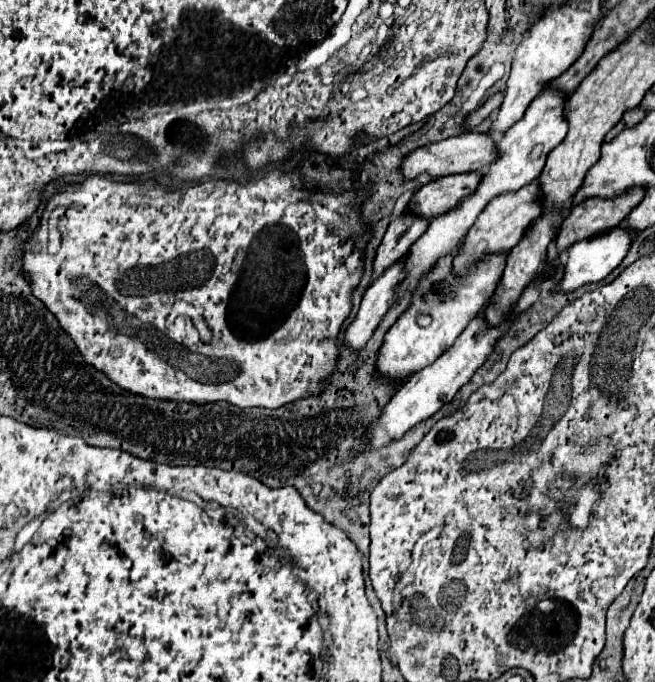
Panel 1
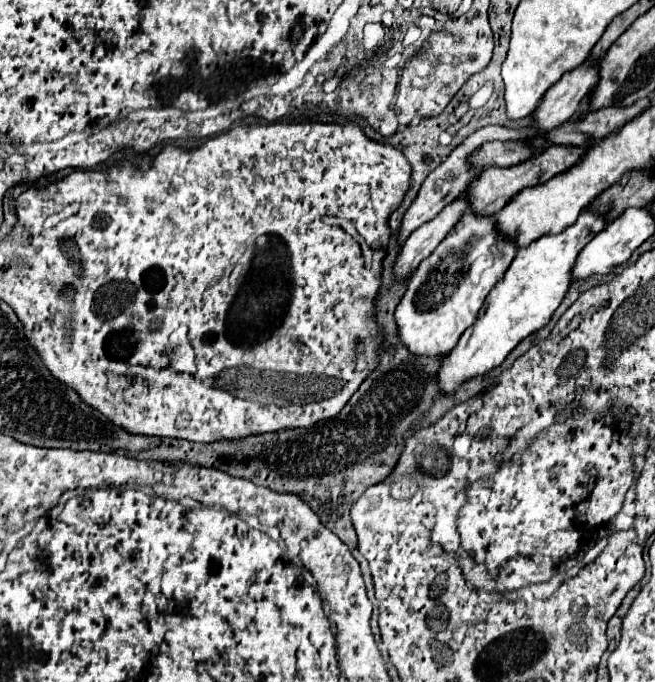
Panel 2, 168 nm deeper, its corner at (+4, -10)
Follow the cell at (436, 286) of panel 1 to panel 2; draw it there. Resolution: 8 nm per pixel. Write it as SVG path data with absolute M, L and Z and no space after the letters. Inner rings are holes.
M471 212L463 214L457 226L447 234L445 240L433 250L429 258L425 258L419 268L411 274L407 282L407 292L395 310L395 320L399 328L399 338L415 356L445 356L457 344L457 338L471 326L477 318L477 310L483 306L489 290L501 280L501 274L509 268L509 262L515 258L515 246L509 240L503 240L495 232L495 218L477 218Z

